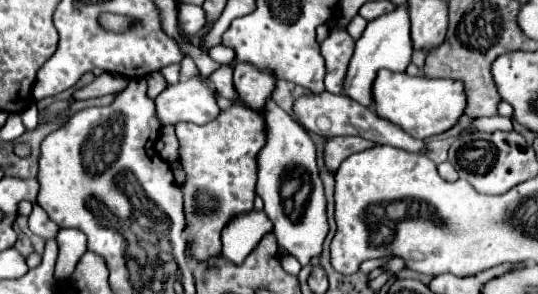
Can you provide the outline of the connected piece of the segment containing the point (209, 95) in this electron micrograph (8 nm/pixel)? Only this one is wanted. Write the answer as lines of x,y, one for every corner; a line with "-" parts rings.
183,79
175,85
167,85
155,99
155,109
163,127
177,125
181,121
205,125
221,111
209,79

